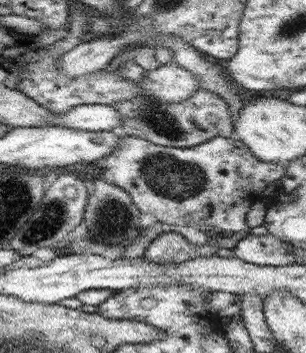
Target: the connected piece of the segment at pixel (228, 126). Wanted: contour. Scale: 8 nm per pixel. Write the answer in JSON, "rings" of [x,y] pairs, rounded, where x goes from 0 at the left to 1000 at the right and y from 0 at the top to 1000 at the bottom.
{"rings":[[[654,249],[614,283],[595,289],[516,289],[497,272],[444,272],[431,283],[379,289],[366,303],[379,303],[399,323],[399,374],[425,388],[471,391],[516,414],[621,419],[699,388],[745,391],[765,374],[745,292],[667,249]]]}

